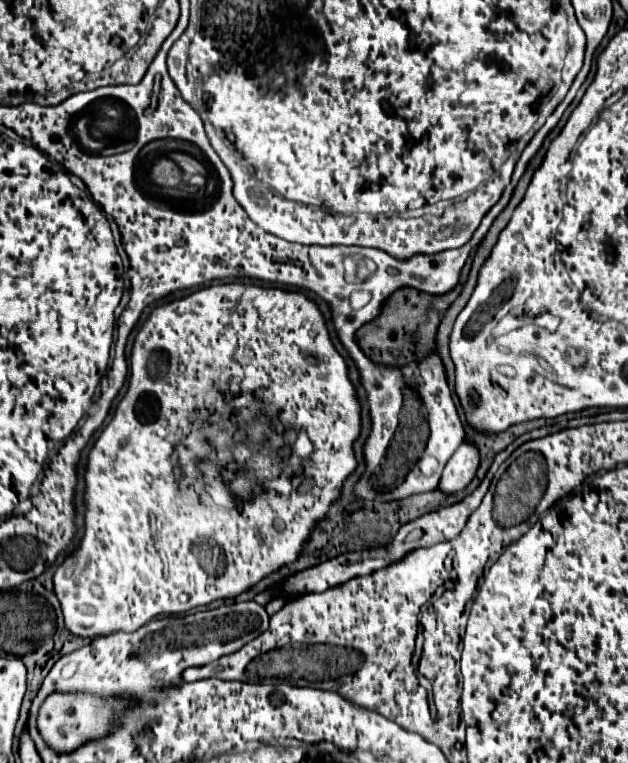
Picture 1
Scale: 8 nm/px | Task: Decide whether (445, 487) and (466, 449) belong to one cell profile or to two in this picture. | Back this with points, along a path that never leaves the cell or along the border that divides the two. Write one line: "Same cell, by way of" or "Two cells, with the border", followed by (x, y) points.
Same cell, by way of (452, 482)

